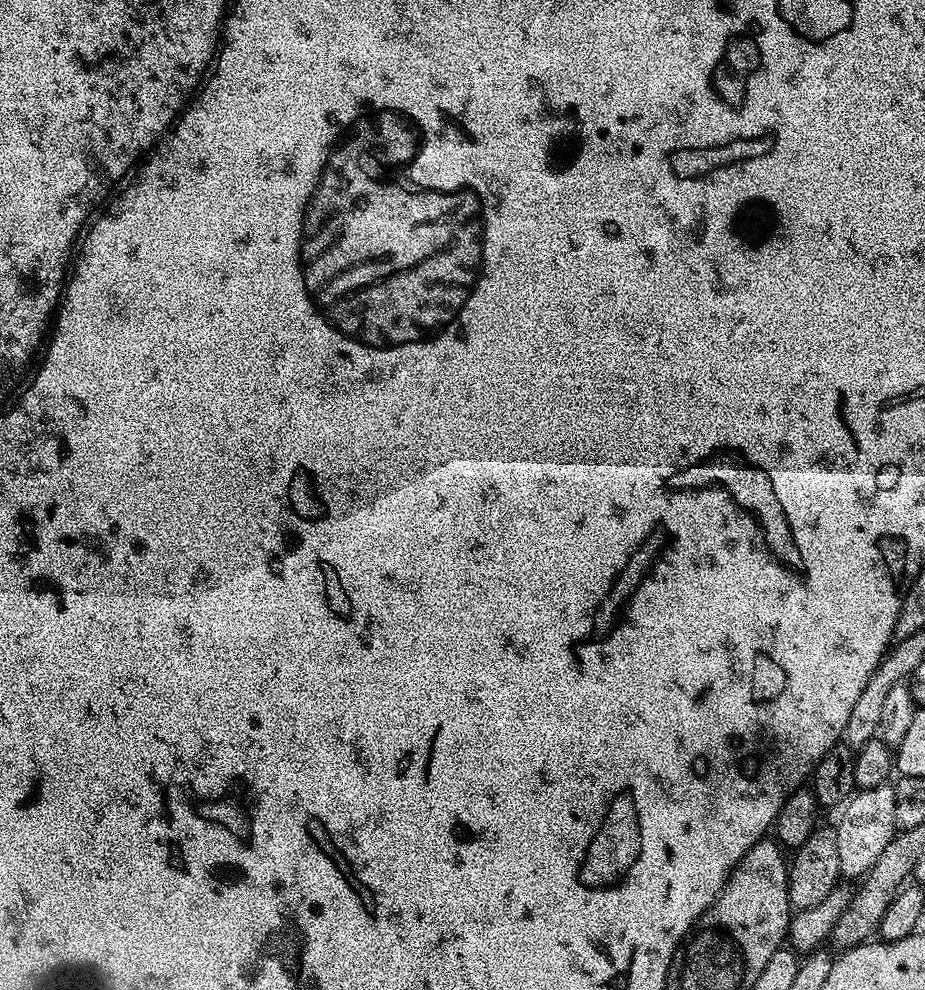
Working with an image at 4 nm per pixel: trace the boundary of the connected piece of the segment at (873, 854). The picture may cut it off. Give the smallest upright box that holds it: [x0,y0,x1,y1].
[834,783,898,878]

